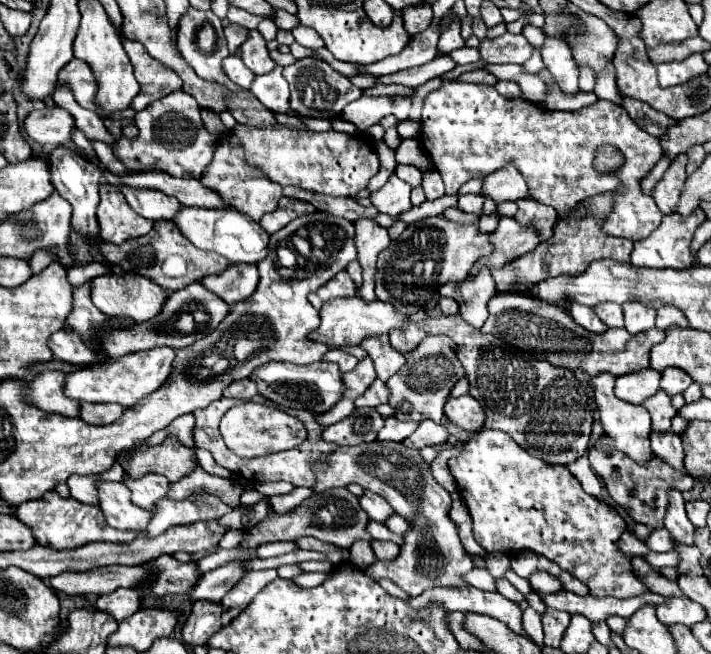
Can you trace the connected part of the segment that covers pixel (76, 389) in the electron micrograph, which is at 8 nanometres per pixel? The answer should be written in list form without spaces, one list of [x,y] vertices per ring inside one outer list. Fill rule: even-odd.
[[[157,347],[149,351],[137,351],[119,359],[105,359],[103,363],[77,369],[67,375],[65,393],[71,399],[89,403],[119,403],[123,407],[133,407],[145,395],[157,391],[171,375],[175,361],[175,349]]]

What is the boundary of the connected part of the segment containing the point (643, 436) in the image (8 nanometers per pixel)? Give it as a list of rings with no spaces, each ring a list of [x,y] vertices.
[[[593,375],[589,379],[591,383],[591,397],[595,403],[595,411],[599,417],[599,423],[603,425],[603,431],[613,437],[615,447],[619,451],[623,451],[625,455],[629,455],[635,461],[645,463],[653,453],[649,449],[649,433],[651,433],[651,419],[649,419],[649,411],[643,405],[633,405],[633,403],[623,403],[621,399],[617,399],[613,395],[613,385],[615,385],[615,377],[613,375]]]

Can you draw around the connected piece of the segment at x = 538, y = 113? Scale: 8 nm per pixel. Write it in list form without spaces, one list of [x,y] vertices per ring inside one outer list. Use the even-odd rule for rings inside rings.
[[[453,81],[427,95],[421,124],[422,147],[435,159],[447,195],[457,195],[459,187],[473,177],[485,177],[513,163],[523,173],[529,195],[557,209],[561,217],[575,203],[617,189],[617,205],[607,219],[607,233],[641,241],[663,219],[653,197],[643,195],[639,187],[639,181],[661,159],[659,139],[641,131],[621,105],[597,101],[579,111],[545,111],[525,99],[501,97],[491,85]],[[603,145],[613,145],[627,157],[627,163],[615,173],[599,173],[593,165]]]

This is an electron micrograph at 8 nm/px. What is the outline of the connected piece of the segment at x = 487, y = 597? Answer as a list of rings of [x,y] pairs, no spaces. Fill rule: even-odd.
[[[475,587],[469,589],[427,589],[417,597],[411,597],[409,603],[413,609],[421,609],[425,605],[429,605],[431,601],[443,603],[447,607],[447,611],[475,611],[479,615],[491,615],[493,619],[499,619],[501,623],[505,623],[511,631],[515,633],[523,633],[523,625],[521,625],[521,609],[517,607],[517,603],[505,599],[499,593],[487,593],[487,591],[479,591]]]

